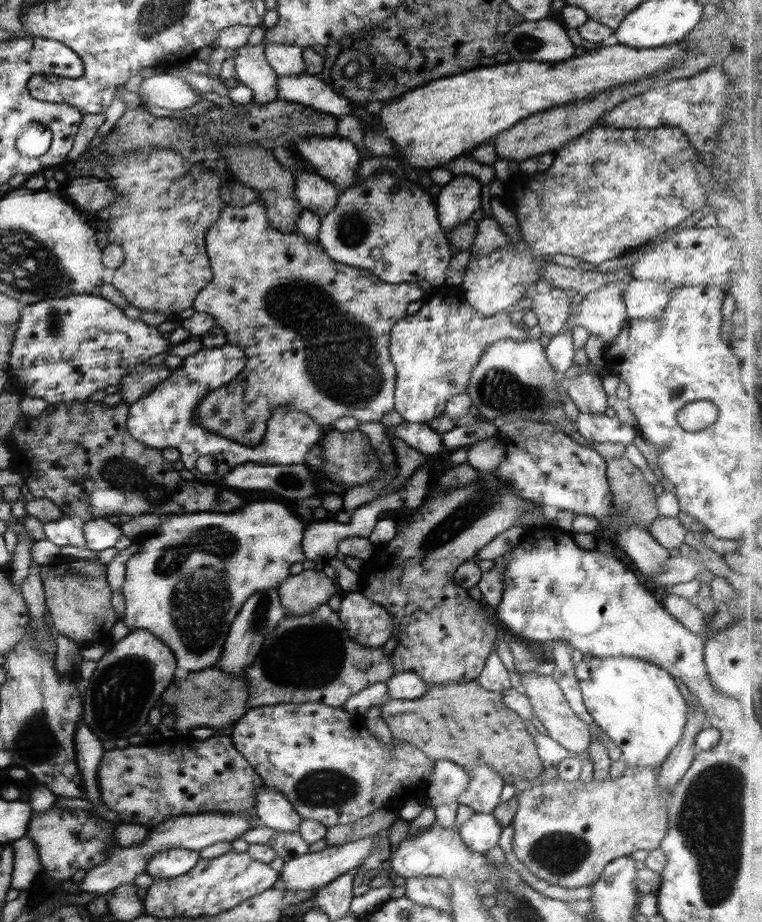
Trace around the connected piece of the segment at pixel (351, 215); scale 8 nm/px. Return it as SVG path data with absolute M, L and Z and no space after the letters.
M384 168L377 169L370 178L362 180L360 184L355 184L355 186L350 187L349 190L339 192L334 209L321 218L318 242L324 252L326 252L332 260L336 260L336 262L342 264L348 264L348 266L366 269L374 273L374 276L377 276L380 280L388 282L388 284L402 284L402 282L417 283L419 280L426 280L426 282L429 282L433 287L441 286L446 282L446 278L448 278L448 264L453 257L453 250L451 250L451 244L449 243L447 234L442 229L440 221L438 220L435 200L432 196L429 196L429 192L426 192L416 179L406 177L398 178L398 176L395 176L390 170L384 170Z

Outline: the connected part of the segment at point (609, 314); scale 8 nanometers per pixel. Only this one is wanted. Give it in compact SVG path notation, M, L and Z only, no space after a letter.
M631 278L620 279L620 281L612 282L610 285L601 288L600 290L586 294L580 306L573 308L575 311L574 317L571 317L571 324L564 324L564 330L582 325L588 330L590 335L600 336L604 346L609 344L615 339L622 326L628 324L627 307L624 303L624 292L627 290L628 282Z

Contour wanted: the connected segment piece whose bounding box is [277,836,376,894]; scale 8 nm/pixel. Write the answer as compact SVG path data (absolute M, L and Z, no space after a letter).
M368 836L368 838L356 840L356 842L348 842L343 846L327 846L322 851L310 852L304 854L304 856L297 856L292 860L284 861L282 872L279 872L280 882L278 882L277 886L286 890L286 892L292 892L292 894L310 892L310 890L322 888L337 876L340 876L340 874L344 874L350 868L354 868L360 861L364 862L364 859L370 855L370 851L374 849L374 843L376 843L376 836Z

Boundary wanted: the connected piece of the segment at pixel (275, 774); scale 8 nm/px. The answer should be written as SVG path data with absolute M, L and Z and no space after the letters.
M280 703L248 709L244 717L228 730L239 753L261 776L263 784L280 792L303 819L320 821L327 828L347 825L382 808L397 808L409 800L425 802L428 777L434 760L420 748L394 740L394 750L388 750L366 729L365 718L348 713L344 707L322 703Z

